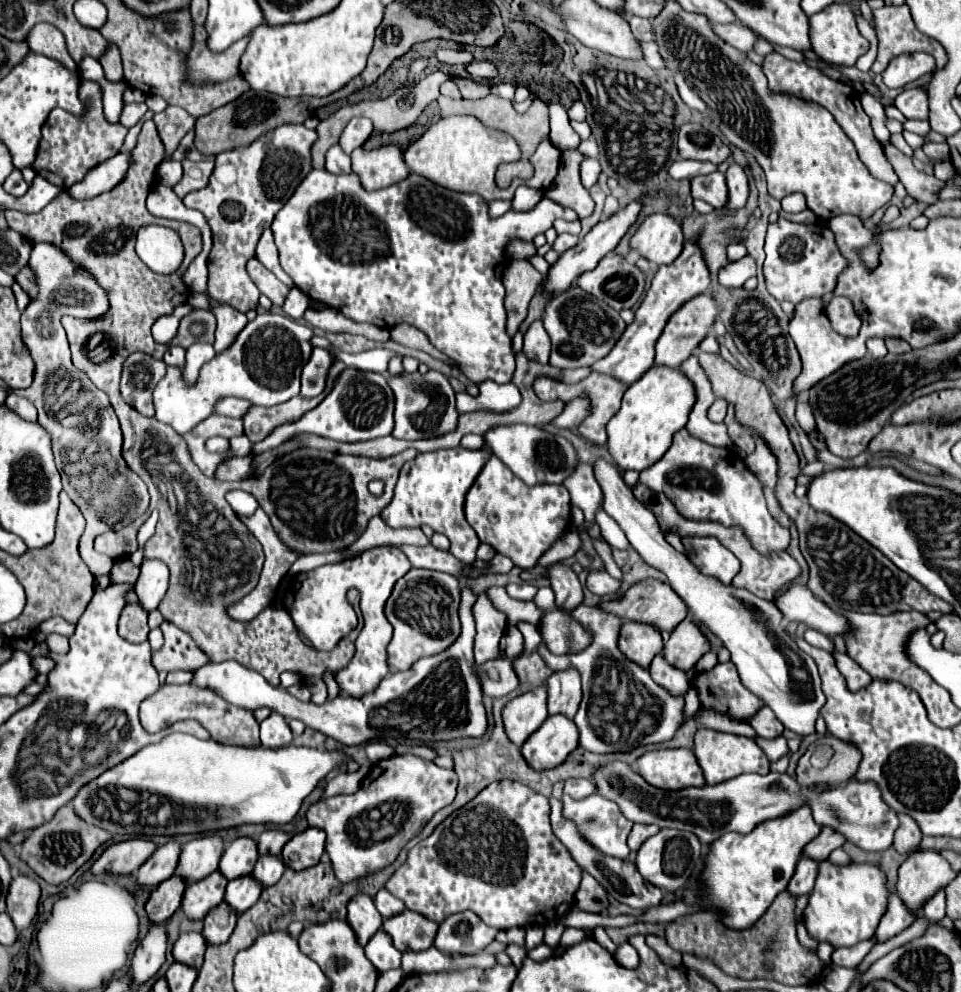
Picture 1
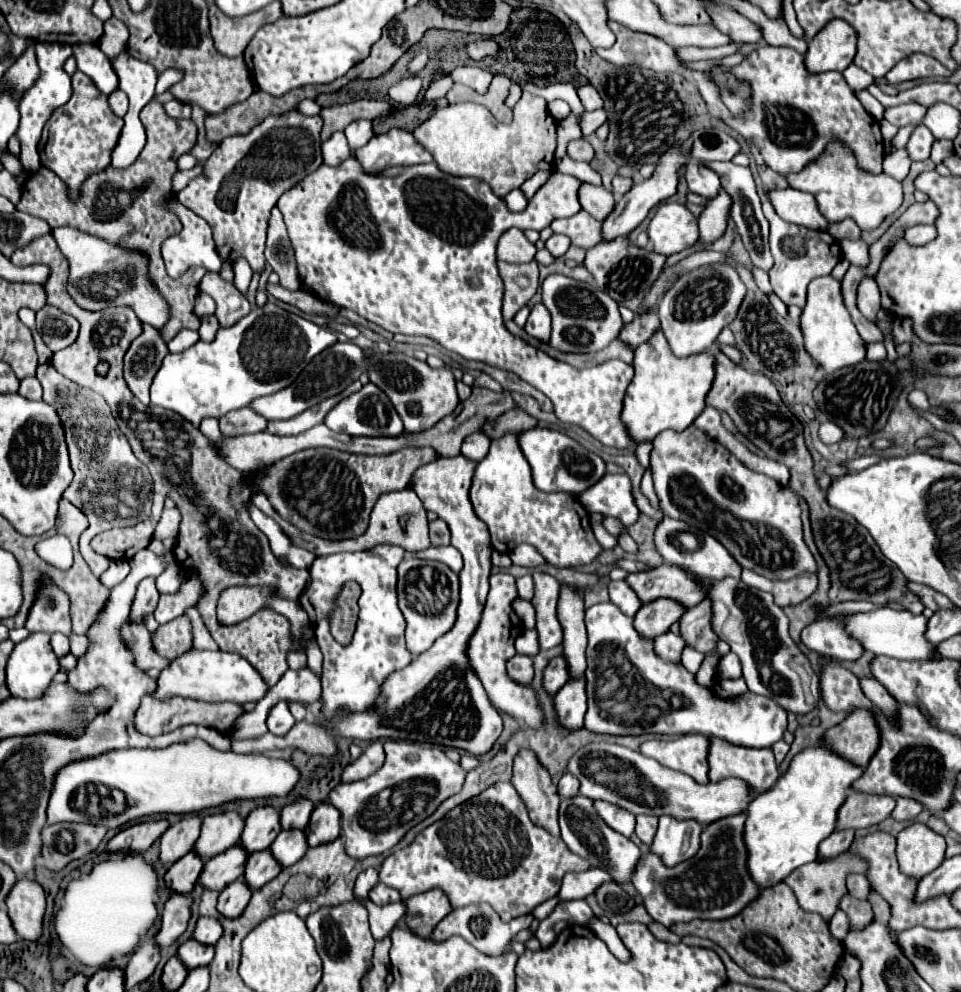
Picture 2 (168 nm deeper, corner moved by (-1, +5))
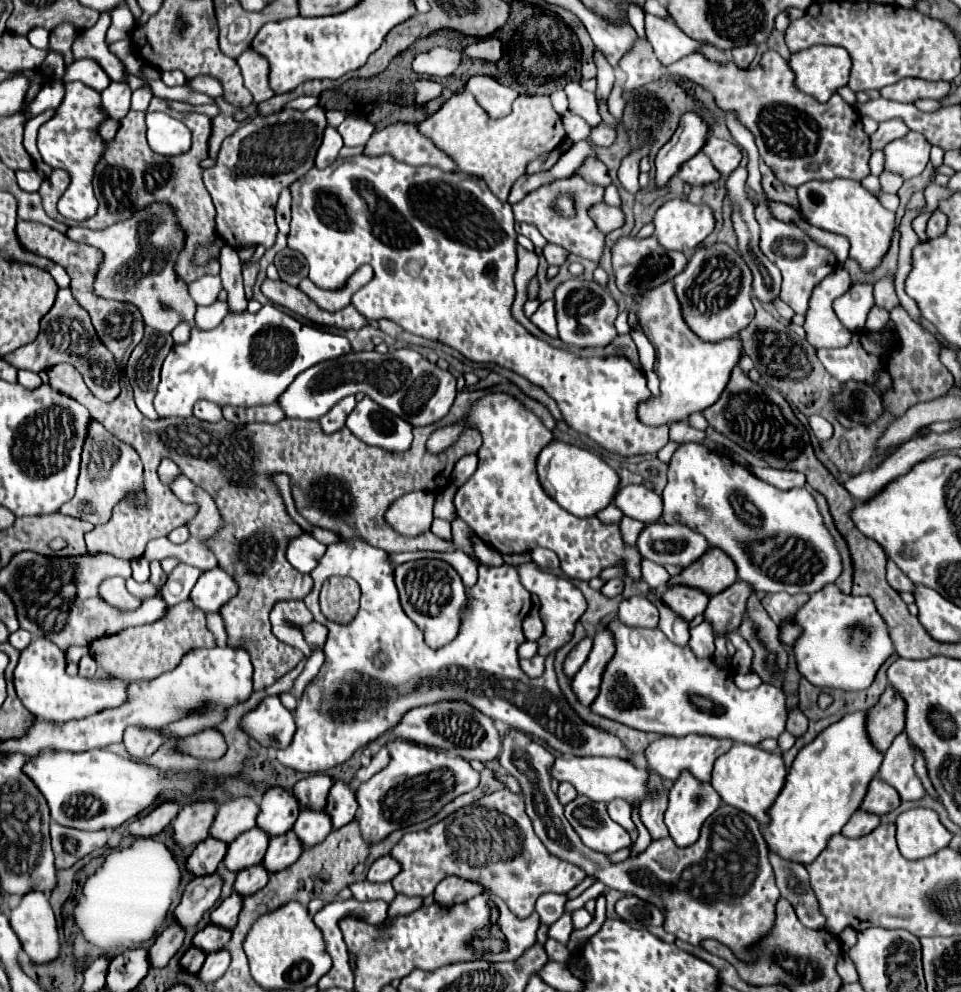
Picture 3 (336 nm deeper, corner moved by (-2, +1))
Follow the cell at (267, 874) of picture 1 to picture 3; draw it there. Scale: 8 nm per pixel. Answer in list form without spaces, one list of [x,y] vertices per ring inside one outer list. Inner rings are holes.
[[[303,810],[299,814],[295,826],[293,826],[293,832],[297,834],[297,838],[303,844],[303,848],[311,848],[311,846],[323,842],[331,830],[333,828],[331,828],[329,816],[323,810],[321,812]]]

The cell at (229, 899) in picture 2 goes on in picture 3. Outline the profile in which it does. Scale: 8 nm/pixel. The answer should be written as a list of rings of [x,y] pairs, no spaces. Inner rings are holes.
[[[261,864],[251,866],[249,870],[241,870],[237,874],[237,880],[233,884],[233,892],[247,898],[247,896],[255,894],[257,890],[261,890],[267,884],[267,880],[269,880],[269,874]]]

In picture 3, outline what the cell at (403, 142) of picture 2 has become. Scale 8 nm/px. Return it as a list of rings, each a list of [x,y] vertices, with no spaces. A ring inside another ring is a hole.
[[[393,124],[385,130],[373,132],[369,142],[365,144],[363,154],[367,156],[383,156],[389,154],[395,160],[401,160],[411,166],[437,166],[445,172],[453,172],[455,164],[443,154],[429,138],[421,136],[415,124]]]

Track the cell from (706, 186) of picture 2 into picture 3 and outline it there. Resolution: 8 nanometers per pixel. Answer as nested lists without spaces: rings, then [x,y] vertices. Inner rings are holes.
[[[701,152],[695,154],[689,162],[685,162],[677,176],[691,186],[707,186],[721,178],[721,174],[713,168],[709,158],[705,158],[705,154],[701,154]]]

